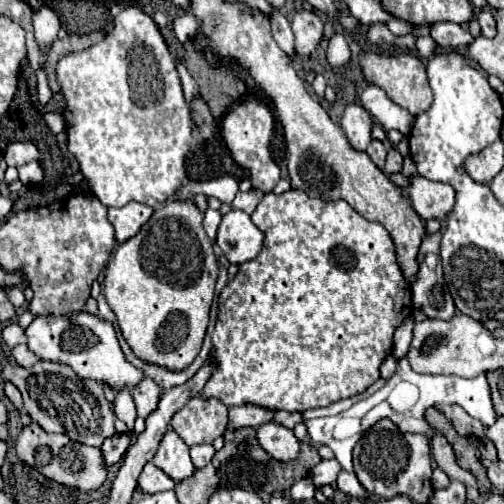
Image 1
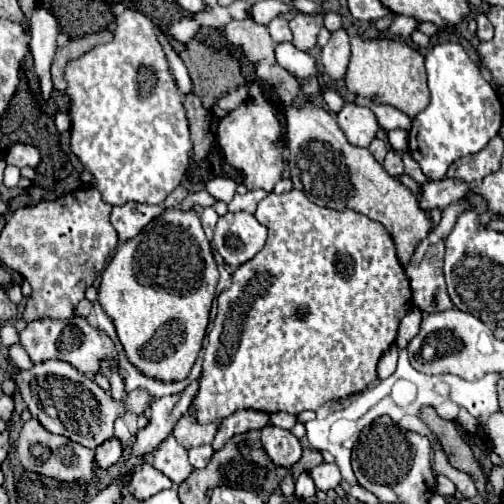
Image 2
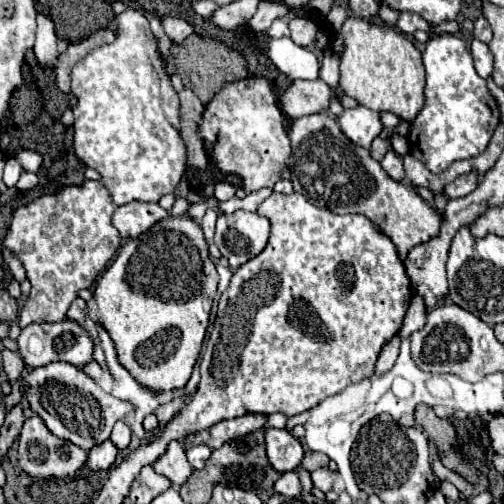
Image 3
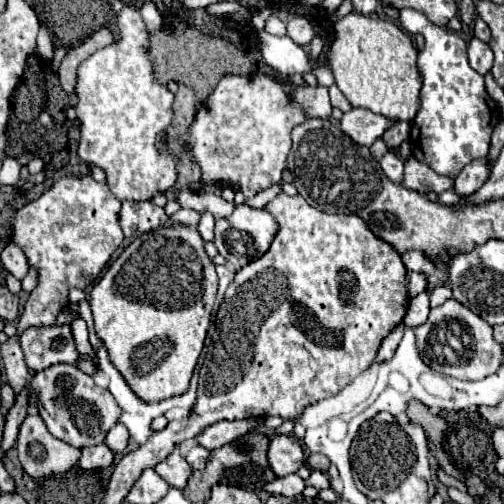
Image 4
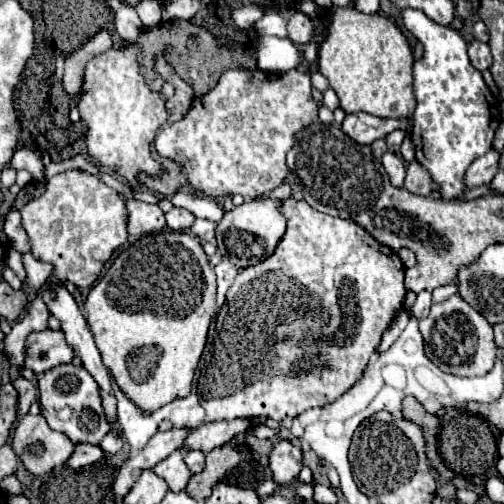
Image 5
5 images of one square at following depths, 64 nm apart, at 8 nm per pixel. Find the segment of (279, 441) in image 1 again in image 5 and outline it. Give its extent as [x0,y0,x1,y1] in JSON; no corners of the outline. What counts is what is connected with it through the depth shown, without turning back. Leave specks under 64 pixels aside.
[270,440,302,486]

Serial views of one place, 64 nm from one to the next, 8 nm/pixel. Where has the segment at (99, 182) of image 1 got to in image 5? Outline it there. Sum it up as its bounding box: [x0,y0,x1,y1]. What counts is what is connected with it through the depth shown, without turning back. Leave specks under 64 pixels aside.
[78,5,168,186]

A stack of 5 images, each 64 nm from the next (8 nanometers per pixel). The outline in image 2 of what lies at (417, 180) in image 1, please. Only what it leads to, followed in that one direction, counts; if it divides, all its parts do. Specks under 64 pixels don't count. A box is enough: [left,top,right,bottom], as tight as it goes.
[418,180,470,210]

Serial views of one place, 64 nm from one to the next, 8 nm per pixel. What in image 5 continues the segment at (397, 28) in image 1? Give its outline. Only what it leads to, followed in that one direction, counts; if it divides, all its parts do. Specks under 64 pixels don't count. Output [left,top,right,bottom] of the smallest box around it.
[402,8,500,200]

